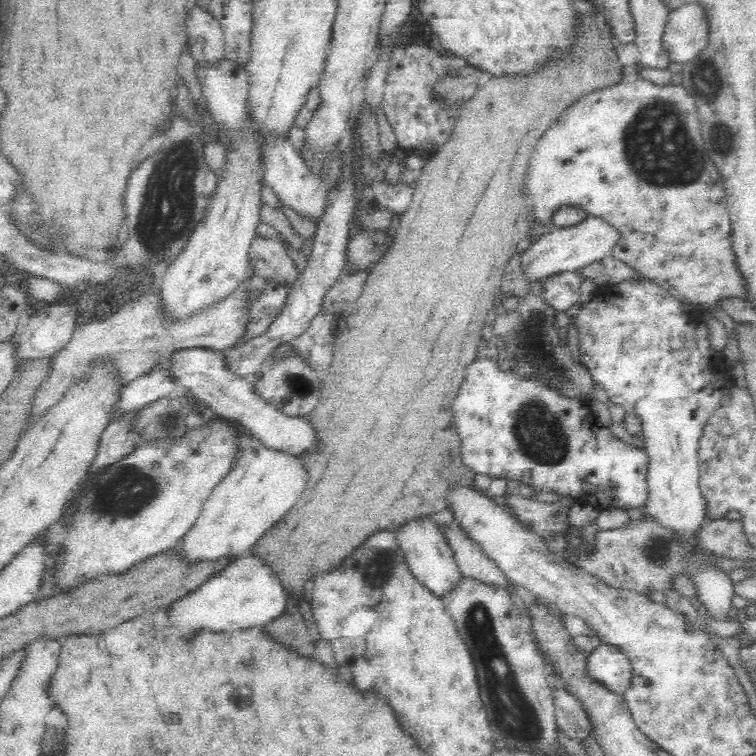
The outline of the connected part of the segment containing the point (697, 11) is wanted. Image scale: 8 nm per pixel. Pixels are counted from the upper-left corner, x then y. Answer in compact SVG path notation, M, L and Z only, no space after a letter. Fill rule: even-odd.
M698 3L669 10L662 29L663 47L673 66L692 60L707 46L709 24Z

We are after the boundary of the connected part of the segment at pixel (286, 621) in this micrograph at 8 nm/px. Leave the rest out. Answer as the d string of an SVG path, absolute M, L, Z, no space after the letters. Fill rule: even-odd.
M292 607L283 616L272 620L265 625L266 631L272 633L274 637L292 645L300 653L312 655L314 642L317 639L316 631L309 632L308 625L297 610Z

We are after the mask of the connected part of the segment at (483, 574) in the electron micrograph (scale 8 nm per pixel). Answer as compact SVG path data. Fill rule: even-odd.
M454 523L446 525L445 528L448 542L451 548L455 550L455 562L462 576L474 576L475 578L481 578L485 582L495 582L495 584L508 587L509 591L511 591L511 585L508 584L508 580L506 580L504 574L496 567L496 564L492 560L489 560L485 556L485 553L476 541L468 537L463 531L457 530L457 527L454 527Z

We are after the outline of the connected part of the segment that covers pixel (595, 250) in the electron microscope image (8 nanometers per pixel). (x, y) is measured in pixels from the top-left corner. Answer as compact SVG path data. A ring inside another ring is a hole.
M588 216L584 222L570 227L556 227L523 248L520 254L520 270L524 280L544 283L559 272L579 271L580 268L600 260L610 251L617 239L617 230L599 218Z

